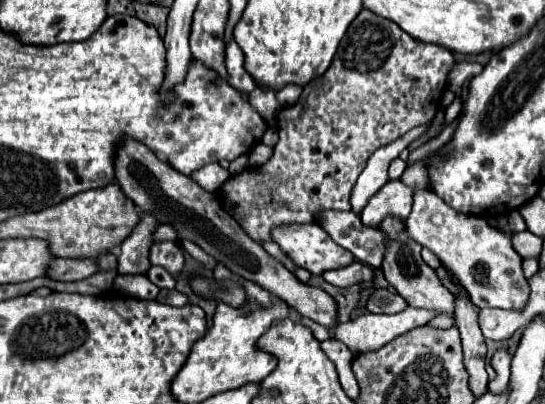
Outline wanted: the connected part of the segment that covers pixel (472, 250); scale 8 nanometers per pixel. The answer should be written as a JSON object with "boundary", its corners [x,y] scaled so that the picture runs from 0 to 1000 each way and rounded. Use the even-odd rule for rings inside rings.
{"boundary":[[[772,401],[750,411],[736,446],[761,465],[758,520],[747,540],[747,569],[754,589],[806,634],[806,644],[842,688],[850,713],[861,723],[864,748],[875,762],[923,767],[952,767],[963,757],[963,738],[971,738],[971,703],[960,683],[956,634],[941,619],[934,579],[905,569],[883,535],[846,530],[820,510],[783,460],[783,421]]]}

